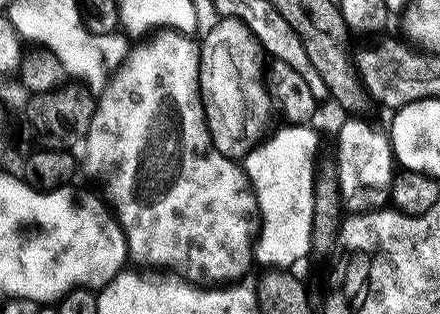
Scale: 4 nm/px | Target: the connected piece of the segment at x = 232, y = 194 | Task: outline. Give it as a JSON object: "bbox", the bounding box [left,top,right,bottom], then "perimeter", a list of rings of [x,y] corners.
{"bbox":[81,31,257,283],"perimeter":[[[161,31],[144,43],[136,44],[130,50],[127,60],[113,73],[103,92],[98,94],[95,114],[89,123],[87,140],[81,149],[81,152],[83,152],[83,157],[81,153],[81,169],[82,172],[84,169],[99,184],[98,192],[107,202],[110,212],[114,213],[116,219],[119,220],[119,225],[123,228],[123,233],[127,237],[127,252],[132,262],[140,261],[140,263],[135,263],[143,267],[158,267],[160,270],[182,275],[192,283],[231,283],[242,278],[239,276],[245,274],[247,268],[252,268],[253,265],[252,218],[257,213],[255,193],[252,192],[251,184],[240,164],[235,162],[234,165],[228,154],[209,151],[213,145],[213,135],[207,130],[207,123],[203,114],[203,102],[199,96],[199,45],[196,42],[191,42],[191,40],[190,36],[178,32]]]}

